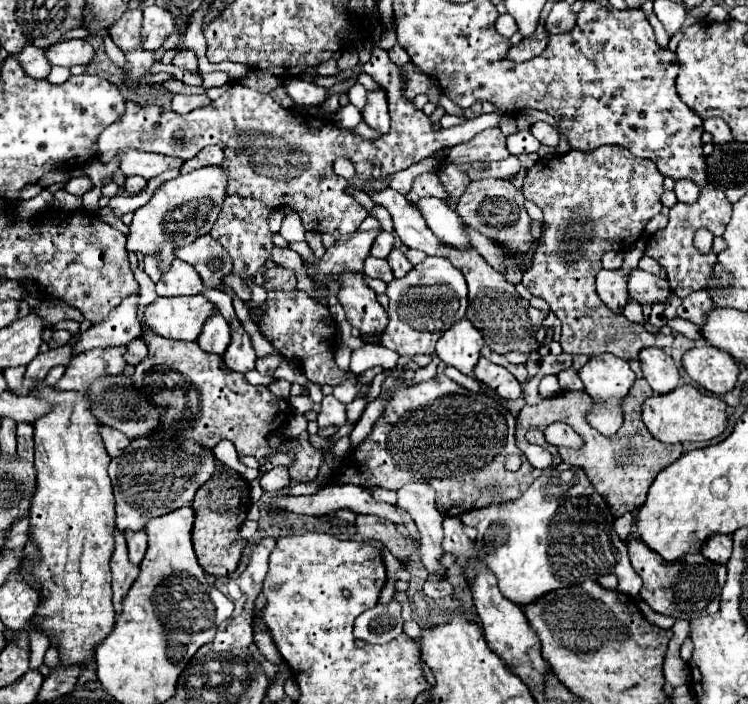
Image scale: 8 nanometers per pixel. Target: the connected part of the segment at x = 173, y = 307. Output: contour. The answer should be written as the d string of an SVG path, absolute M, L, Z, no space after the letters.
M204 295L172 299L158 297L152 305L146 307L144 319L154 333L166 339L196 341L214 309L216 307Z

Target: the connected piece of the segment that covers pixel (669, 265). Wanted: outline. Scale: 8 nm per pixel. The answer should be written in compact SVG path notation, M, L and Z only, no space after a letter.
M702 187L700 189L700 197L696 203L676 203L672 209L670 209L670 215L668 215L668 225L660 231L656 231L652 235L652 239L648 241L648 253L652 259L656 259L668 273L668 281L670 281L670 287L672 291L684 299L688 297L690 293L698 291L698 289L704 289L706 281L710 279L712 275L712 269L714 269L714 263L716 263L716 255L714 253L708 253L708 255L700 255L694 247L692 247L692 235L696 233L696 229L700 227L708 227L714 235L722 235L724 233L724 227L728 225L730 221L730 215L732 215L732 205L730 201L726 199L724 191L720 189L714 189L714 187Z

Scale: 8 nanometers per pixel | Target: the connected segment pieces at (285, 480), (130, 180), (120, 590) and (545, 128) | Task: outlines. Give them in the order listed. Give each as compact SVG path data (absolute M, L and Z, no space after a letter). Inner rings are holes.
M274 467L272 471L264 473L262 479L260 479L260 485L264 491L280 491L284 487L290 485L290 475L288 475L288 469L286 467Z
M132 175L132 177L126 177L126 183L124 183L124 189L128 193L140 193L142 189L146 187L146 179L144 177L138 177L138 175Z
M120 531L114 533L116 537L116 549L110 561L112 567L112 591L114 591L114 611L122 613L122 601L128 595L128 589L138 577L138 567L128 561L128 549L124 535Z
M534 123L530 131L532 131L532 135L534 135L542 145L556 147L556 145L560 143L558 131L556 131L552 125L548 125L548 123Z

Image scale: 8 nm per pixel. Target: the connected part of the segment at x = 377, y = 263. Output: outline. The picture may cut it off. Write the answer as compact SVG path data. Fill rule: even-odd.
M372 255L366 259L364 275L366 275L366 277L382 279L384 283L390 283L390 281L394 279L394 275L392 275L392 269L390 269L388 261L386 261L386 259L376 259L376 257L372 257Z

